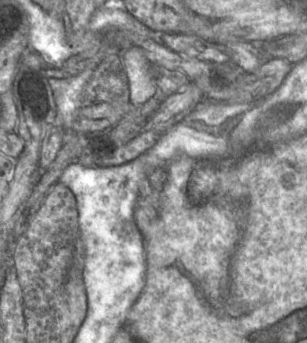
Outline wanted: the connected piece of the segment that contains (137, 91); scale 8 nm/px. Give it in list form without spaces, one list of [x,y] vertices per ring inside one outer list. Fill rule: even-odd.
[[[131,47],[124,50],[122,61],[128,78],[132,104],[143,105],[157,95],[155,64],[146,57],[141,48]]]

